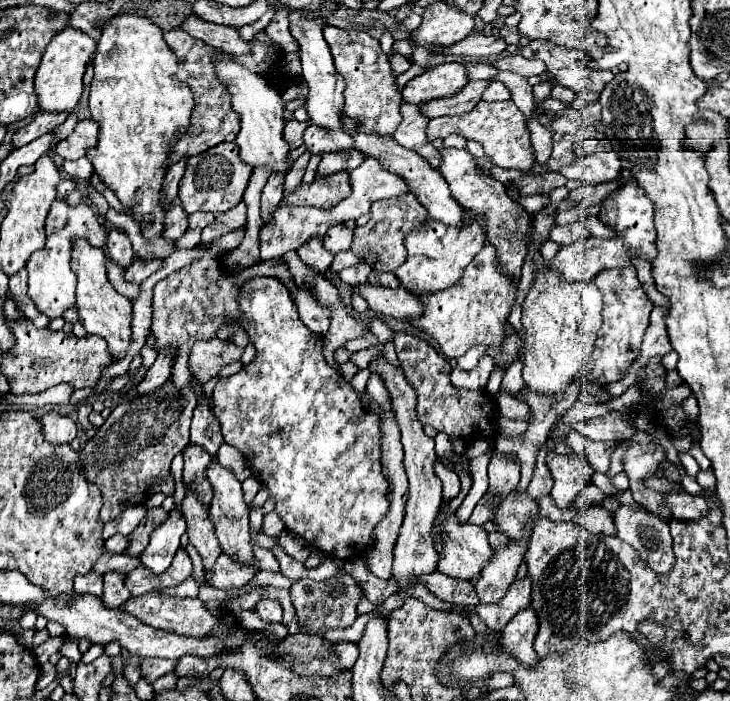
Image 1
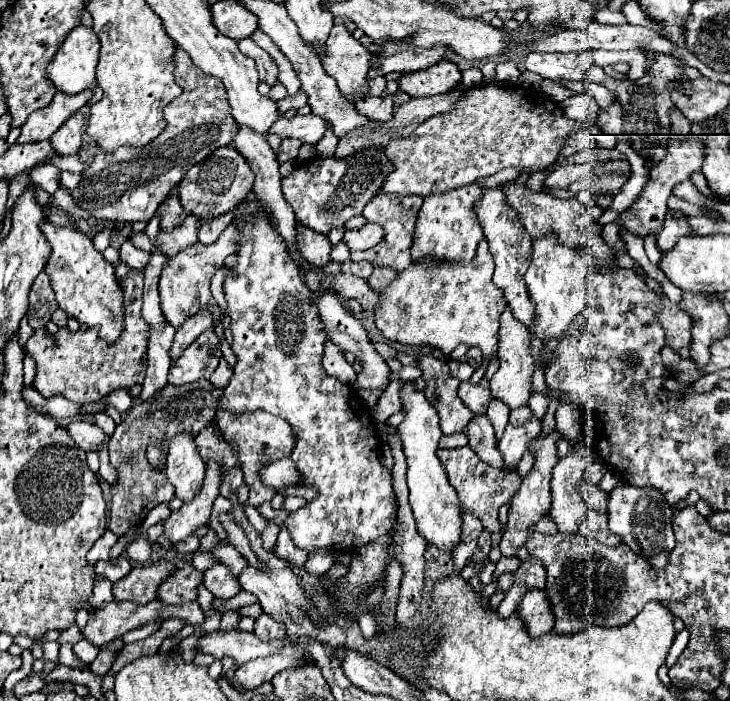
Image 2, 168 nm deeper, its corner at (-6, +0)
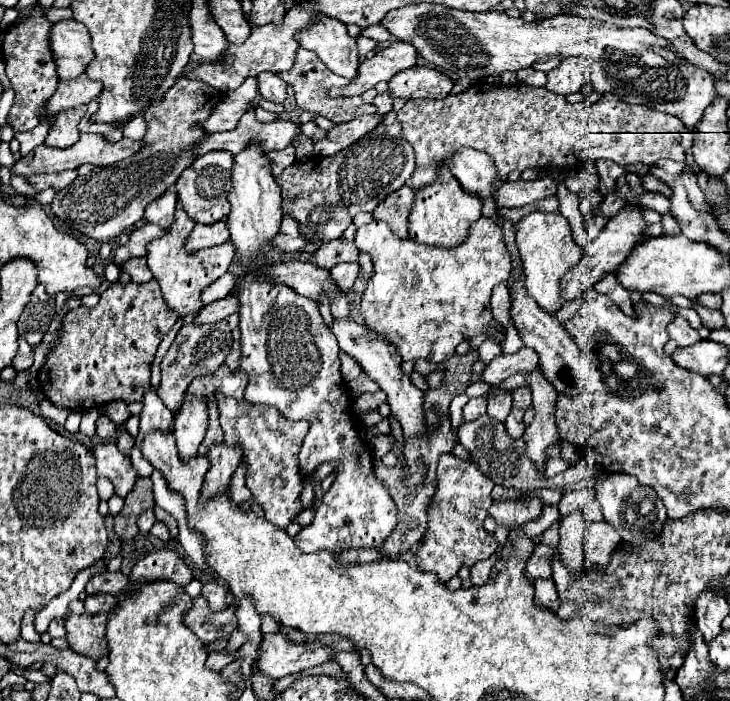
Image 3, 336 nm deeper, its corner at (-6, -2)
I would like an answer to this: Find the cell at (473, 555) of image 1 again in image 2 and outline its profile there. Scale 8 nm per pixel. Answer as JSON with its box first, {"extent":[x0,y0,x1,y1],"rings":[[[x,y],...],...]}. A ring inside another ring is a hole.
{"extent":[398,383,462,553],"rings":[[[406,383],[400,397],[406,409],[406,417],[398,425],[398,435],[402,439],[402,447],[408,463],[406,475],[408,475],[408,489],[410,489],[410,507],[416,517],[418,533],[428,541],[428,545],[434,545],[438,551],[454,553],[462,537],[462,515],[460,515],[462,509],[460,509],[458,493],[450,485],[444,465],[436,455],[438,439],[442,437],[436,409],[426,401],[422,391],[414,391],[412,383]]]}

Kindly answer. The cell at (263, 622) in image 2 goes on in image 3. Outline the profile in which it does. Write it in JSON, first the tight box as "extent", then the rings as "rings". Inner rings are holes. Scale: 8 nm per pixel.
{"extent":[256,633,334,679],"rings":[[[272,633],[262,639],[262,657],[256,661],[256,667],[260,667],[260,673],[266,677],[282,679],[286,675],[322,665],[332,657],[334,653],[326,645],[308,643],[308,647],[304,647],[288,641],[282,633]]]}

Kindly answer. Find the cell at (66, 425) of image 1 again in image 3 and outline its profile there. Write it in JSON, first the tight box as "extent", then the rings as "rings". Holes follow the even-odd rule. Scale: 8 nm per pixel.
{"extent":[92,441,138,497],"rings":[[[112,441],[98,443],[96,447],[92,447],[92,451],[96,457],[98,475],[112,481],[118,497],[126,497],[134,489],[134,483],[138,479],[130,457],[126,457]]]}

